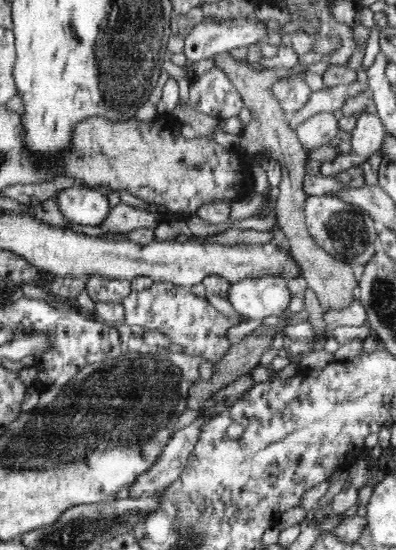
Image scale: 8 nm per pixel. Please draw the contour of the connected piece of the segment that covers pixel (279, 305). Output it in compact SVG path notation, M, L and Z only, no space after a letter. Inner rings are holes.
M245 278L233 283L227 295L231 306L246 320L263 320L267 316L288 313L292 294L283 278Z

